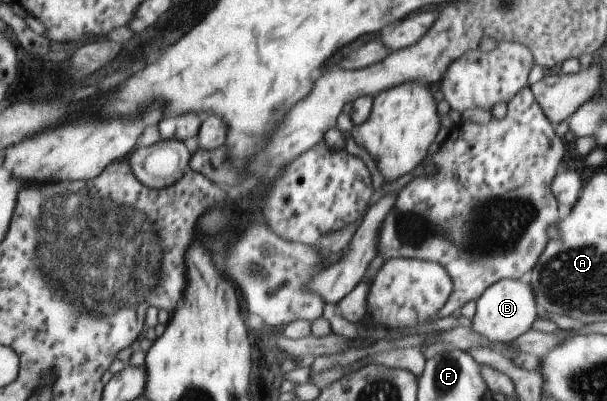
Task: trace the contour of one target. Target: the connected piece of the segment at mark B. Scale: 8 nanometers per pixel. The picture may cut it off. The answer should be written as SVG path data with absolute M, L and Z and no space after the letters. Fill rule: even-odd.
M502 279L490 285L476 300L475 311L471 319L471 329L500 346L516 340L526 332L536 318L535 292L528 282L521 279Z

